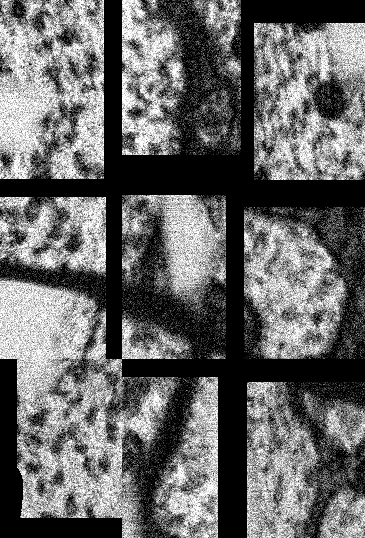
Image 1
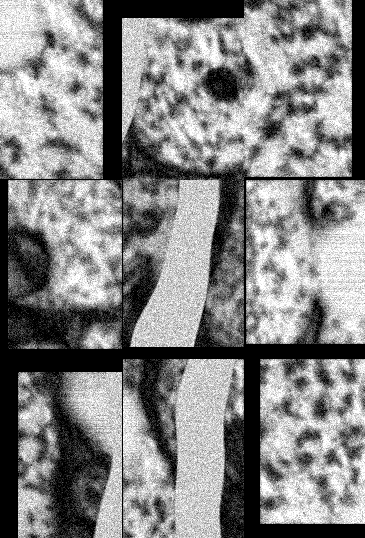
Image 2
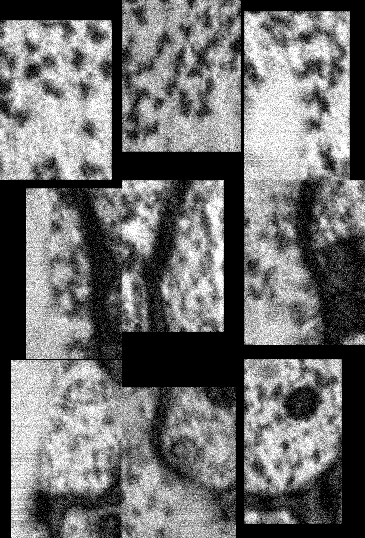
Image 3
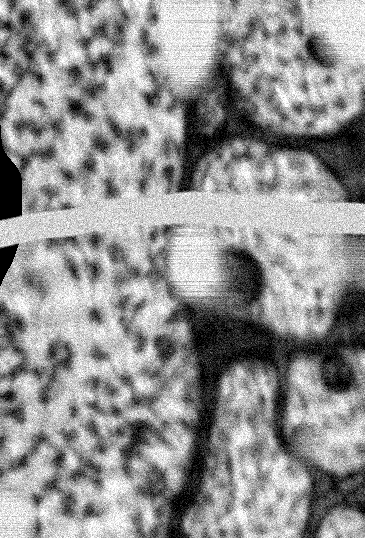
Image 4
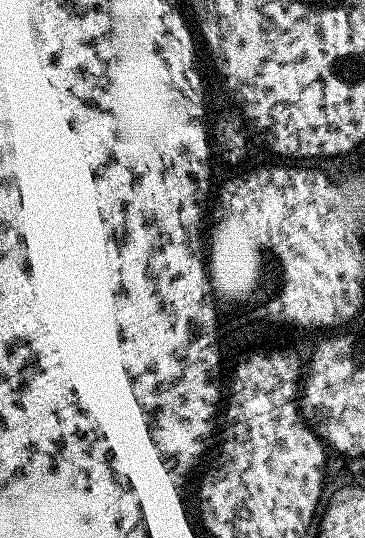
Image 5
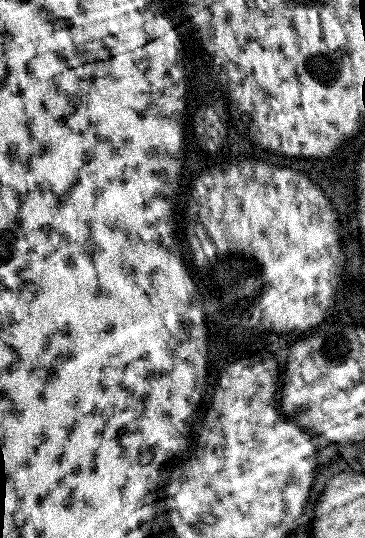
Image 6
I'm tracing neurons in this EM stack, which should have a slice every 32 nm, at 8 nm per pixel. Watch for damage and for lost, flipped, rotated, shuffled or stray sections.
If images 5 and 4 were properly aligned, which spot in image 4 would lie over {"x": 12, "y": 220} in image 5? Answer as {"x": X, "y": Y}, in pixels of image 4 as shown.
{"x": 54, "y": 190}

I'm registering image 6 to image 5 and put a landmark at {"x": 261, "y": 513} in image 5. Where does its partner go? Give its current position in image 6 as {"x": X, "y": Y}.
{"x": 231, "y": 517}

